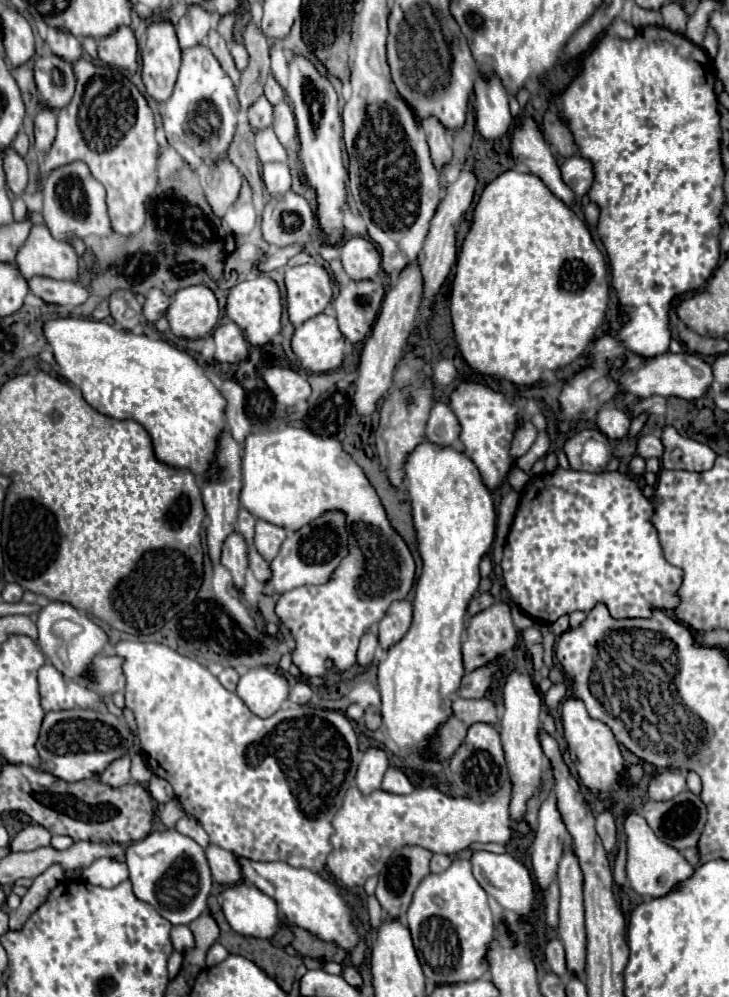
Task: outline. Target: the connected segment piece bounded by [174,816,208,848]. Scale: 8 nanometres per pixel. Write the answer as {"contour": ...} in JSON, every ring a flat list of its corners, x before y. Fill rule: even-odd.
{"contour":[[190,816,180,818,180,820,176,822,174,830,180,832,180,834,184,834,184,836,188,836,188,838,192,838,192,840,198,842,202,848,208,846,208,834,206,834,204,828,202,828,194,818,190,818]]}

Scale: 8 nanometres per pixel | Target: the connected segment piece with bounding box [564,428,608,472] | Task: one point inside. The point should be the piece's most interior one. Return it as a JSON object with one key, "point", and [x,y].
{"point":[573,448]}

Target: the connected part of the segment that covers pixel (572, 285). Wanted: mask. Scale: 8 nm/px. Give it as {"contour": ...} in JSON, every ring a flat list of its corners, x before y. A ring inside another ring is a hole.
{"contour":[[508,170,508,172,500,174,494,182,490,182,484,188,484,192,482,192,482,196,480,196,480,200,476,204,472,228,470,228,470,232,468,232,464,244,462,244,462,250,458,254,456,276,454,276,452,294,450,294,450,314,452,314,454,334,456,334,456,342,458,342,460,354,466,360,466,364,476,374,484,374,484,376,490,376,494,380,508,380,508,382,512,382,516,386,538,384,546,370,556,372,556,370,568,366,570,362,574,362,576,358,582,356,584,348,594,340,596,330,602,324,606,304,608,304,608,270,606,270,606,262,604,262,600,250,596,248,596,244,592,242,592,236,590,236,586,224,572,212,572,208,568,208,562,200,558,200,544,186,544,182,534,174,520,174,520,172]]}

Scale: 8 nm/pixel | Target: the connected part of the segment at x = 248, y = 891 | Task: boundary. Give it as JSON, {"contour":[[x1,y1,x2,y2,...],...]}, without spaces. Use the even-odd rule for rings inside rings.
{"contour":[[240,882,222,894,222,912,238,934,272,940,280,930,280,912,276,900,260,892,254,884]]}

